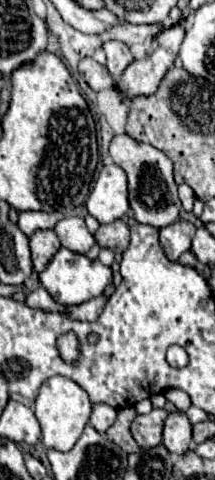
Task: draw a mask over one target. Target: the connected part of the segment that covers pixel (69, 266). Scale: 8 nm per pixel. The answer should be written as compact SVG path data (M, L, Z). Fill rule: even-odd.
M61 247L57 251L57 255L51 259L49 267L39 275L41 279L41 285L63 305L79 305L79 303L85 303L93 297L99 297L103 295L105 287L113 283L113 271L111 267L99 263L97 259L89 259L87 255L79 255L79 253L73 253L65 247Z

